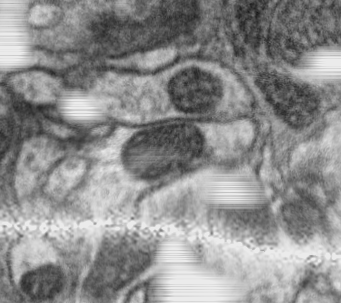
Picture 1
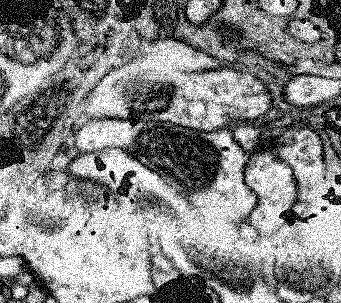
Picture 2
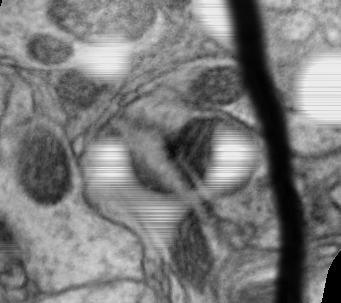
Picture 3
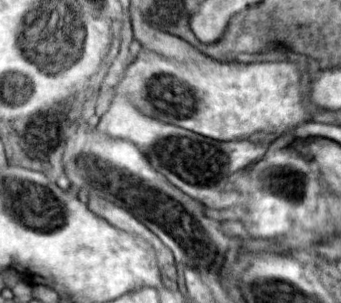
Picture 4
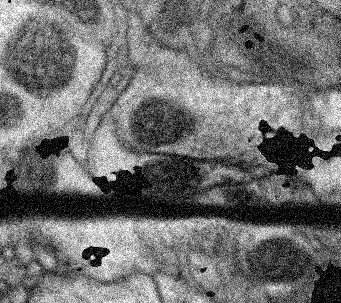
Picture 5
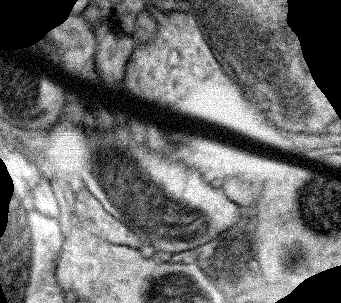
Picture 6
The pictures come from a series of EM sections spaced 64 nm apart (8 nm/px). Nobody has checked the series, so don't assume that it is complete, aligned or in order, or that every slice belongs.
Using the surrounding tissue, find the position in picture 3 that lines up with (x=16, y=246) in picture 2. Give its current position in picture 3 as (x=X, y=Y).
(x=2, y=201)

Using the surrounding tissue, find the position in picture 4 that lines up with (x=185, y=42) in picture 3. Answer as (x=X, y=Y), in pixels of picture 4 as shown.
(x=116, y=49)

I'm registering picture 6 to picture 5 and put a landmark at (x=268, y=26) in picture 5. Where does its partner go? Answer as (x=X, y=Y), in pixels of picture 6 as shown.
(x=243, y=10)

